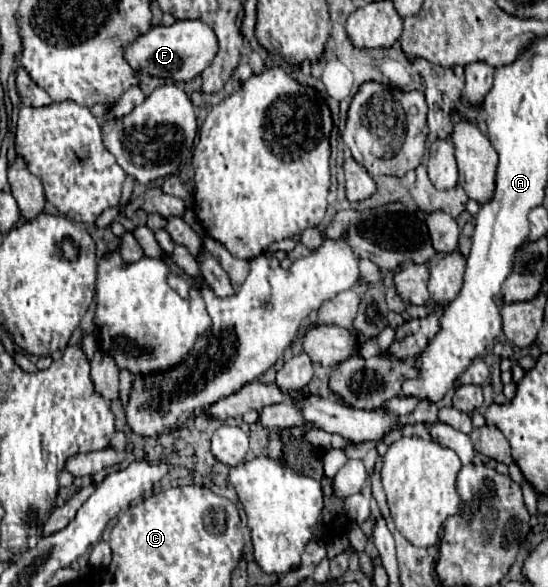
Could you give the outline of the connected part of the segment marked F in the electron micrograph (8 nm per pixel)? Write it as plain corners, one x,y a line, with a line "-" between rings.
175,21
171,27
157,25
151,27
145,35
139,35
133,43
123,49
125,61
143,75
151,77
171,77
173,81
191,81
199,75
217,53
217,37
209,25
203,21

